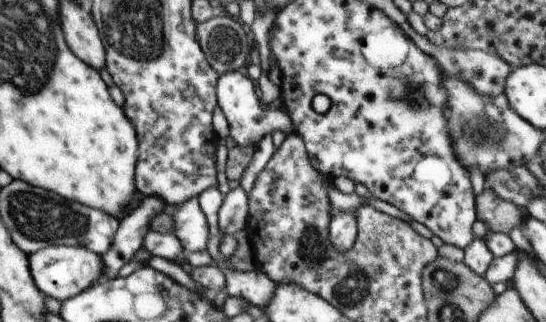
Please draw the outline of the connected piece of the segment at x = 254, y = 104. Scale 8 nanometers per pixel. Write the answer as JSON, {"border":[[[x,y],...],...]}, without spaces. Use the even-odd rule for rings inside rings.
{"border":[[[244,70],[227,71],[220,74],[216,85],[218,106],[223,110],[229,125],[230,136],[239,146],[254,146],[265,135],[274,131],[283,131],[289,135],[294,131],[289,114],[280,109],[265,109],[261,105],[259,90],[254,80]]]}

